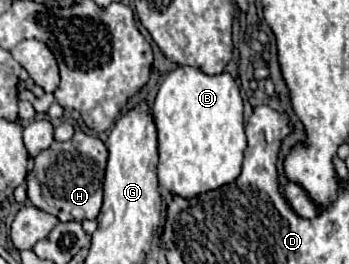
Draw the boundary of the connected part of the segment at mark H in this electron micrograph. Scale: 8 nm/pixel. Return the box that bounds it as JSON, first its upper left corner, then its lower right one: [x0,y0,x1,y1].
[27,131,107,221]

